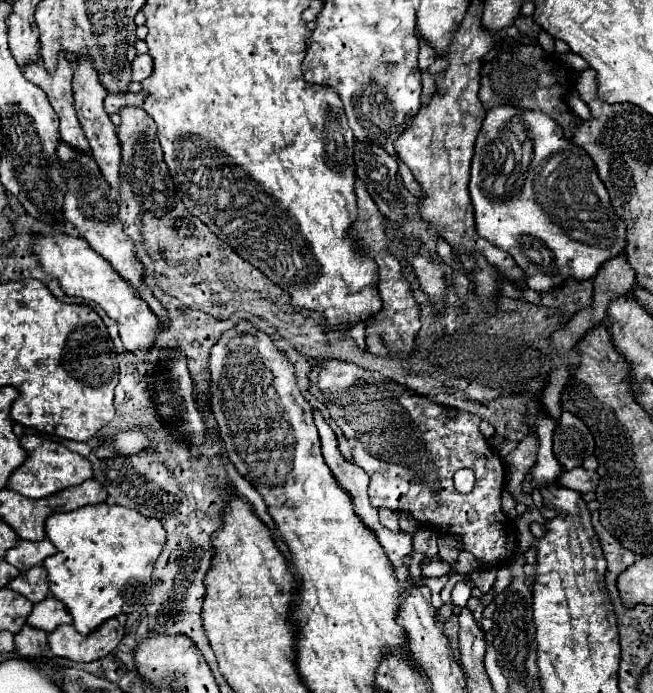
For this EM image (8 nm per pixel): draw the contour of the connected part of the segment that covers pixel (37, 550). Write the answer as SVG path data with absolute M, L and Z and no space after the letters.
M43 539L43 541L19 541L13 549L7 551L5 559L11 565L15 565L19 571L27 571L29 567L41 565L47 557L51 557L55 553L57 553L57 547L49 539Z

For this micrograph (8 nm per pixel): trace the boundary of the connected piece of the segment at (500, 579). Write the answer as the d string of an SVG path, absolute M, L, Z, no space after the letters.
M507 566L500 568L496 573L496 579L493 585L494 596L507 588L512 580L512 575Z

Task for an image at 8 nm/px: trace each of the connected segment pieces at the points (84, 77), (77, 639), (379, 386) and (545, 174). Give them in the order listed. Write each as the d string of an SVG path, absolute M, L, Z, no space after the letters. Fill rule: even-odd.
M81 59L77 63L75 75L73 75L73 95L75 95L75 109L79 115L81 127L83 127L85 135L89 137L89 143L91 143L91 155L95 157L95 161L97 161L103 177L107 179L107 183L115 191L119 191L121 189L121 143L117 139L115 125L111 123L109 115L103 109L103 99L105 99L107 91L105 91L105 87L101 87L101 83L97 79L97 71L93 69L91 61L85 63L85 59Z
M117 619L105 621L89 637L83 637L73 625L61 625L53 633L49 633L49 649L57 657L89 663L109 655L123 639L123 635L125 629Z
M329 357L315 359L315 365L309 371L309 391L325 405L331 419L335 419L335 423L341 427L351 445L353 463L371 477L369 499L373 507L387 507L391 511L409 513L421 525L429 525L441 533L461 537L463 549L473 553L481 565L493 567L509 561L509 557L515 555L515 527L501 511L501 493L505 483L503 463L483 439L479 431L481 419L477 415L459 411L455 419L449 419L439 403L433 403L421 395L413 395L409 389L393 383L391 379L385 379L381 373L373 373L359 365ZM461 468L474 472L477 481L473 493L461 495L453 485L453 475Z
M497 105L491 107L483 119L481 125L481 133L475 141L475 157L473 157L473 165L471 165L471 183L469 183L469 191L471 191L471 199L473 199L473 207L475 213L479 215L479 235L483 235L487 241L497 243L499 247L503 247L517 263L517 267L523 271L525 275L525 287L533 289L533 291L551 291L557 289L565 283L565 279L593 279L597 275L597 271L613 257L625 253L625 243L627 243L627 229L625 229L625 221L613 213L611 207L611 199L609 199L609 191L605 189L605 185L599 179L599 173L595 169L593 159L585 153L585 149L577 149L577 145L569 139L565 139L563 129L545 113L541 111L519 111L515 107L509 105Z

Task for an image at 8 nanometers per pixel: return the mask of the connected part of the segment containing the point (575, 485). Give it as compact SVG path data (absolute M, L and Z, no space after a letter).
M575 467L571 471L565 471L557 477L557 485L565 487L565 489L573 489L579 493L587 493L587 491L595 491L597 487L597 473L595 471L587 471L583 467Z

